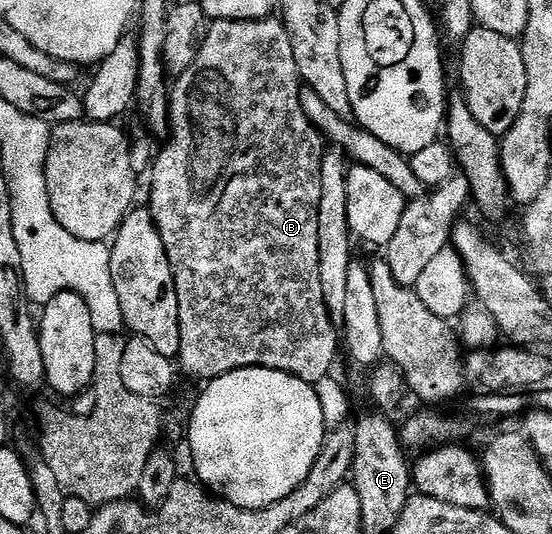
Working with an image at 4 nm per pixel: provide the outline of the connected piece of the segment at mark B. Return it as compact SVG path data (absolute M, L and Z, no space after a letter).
M268 17L249 21L216 19L207 28L197 61L174 80L170 90L171 122L169 138L163 152L156 154L151 171L151 203L149 210L165 241L165 253L173 269L179 324L181 325L181 349L177 356L178 366L195 379L210 381L225 373L240 371L246 367L264 367L284 371L312 385L332 374L335 354L341 351L341 335L333 325L325 309L325 297L321 297L321 273L317 249L317 213L321 205L321 165L325 140L312 125L303 108L301 80L297 61L293 57L293 45L289 41L287 26L282 18Z

